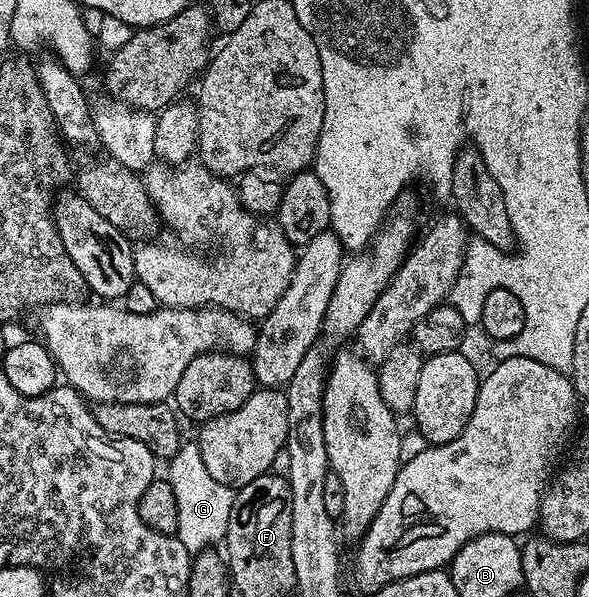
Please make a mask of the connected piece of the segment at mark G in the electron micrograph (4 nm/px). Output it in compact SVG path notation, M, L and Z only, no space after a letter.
M184 441L177 453L168 459L165 480L173 488L177 499L178 528L176 537L185 545L187 551L196 556L226 539L229 515L232 512L235 490L232 486L221 484L210 476L196 441Z

